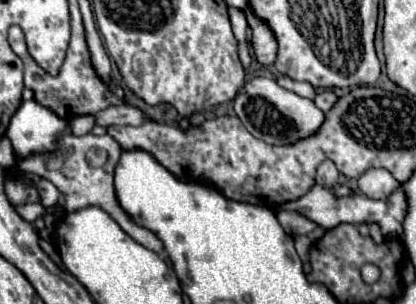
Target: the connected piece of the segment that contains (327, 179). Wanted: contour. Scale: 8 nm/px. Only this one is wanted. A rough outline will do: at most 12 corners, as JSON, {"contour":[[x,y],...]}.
{"contour":[[324,160],[318,166],[316,182],[326,188],[338,184],[334,162]]}

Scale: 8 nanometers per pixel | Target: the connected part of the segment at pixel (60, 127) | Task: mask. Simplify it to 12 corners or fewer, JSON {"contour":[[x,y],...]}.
{"contour":[[36,100],[12,116],[18,156],[52,152],[66,126]]}

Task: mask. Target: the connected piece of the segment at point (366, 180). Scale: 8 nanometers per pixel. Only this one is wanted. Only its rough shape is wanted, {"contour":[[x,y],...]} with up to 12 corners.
{"contour":[[370,168],[358,178],[362,194],[386,198],[398,180],[382,168]]}

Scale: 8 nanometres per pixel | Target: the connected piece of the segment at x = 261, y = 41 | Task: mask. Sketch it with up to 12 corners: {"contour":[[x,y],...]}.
{"contour":[[250,8],[246,20],[254,32],[252,48],[266,66],[276,60],[272,30]]}

